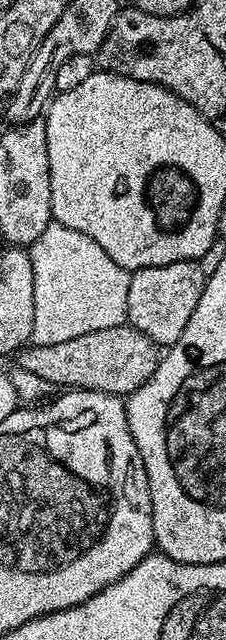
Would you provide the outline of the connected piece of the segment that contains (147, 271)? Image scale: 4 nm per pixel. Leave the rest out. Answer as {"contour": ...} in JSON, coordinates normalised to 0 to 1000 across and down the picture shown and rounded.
{"contour":[[[823,405],[748,414],[646,417],[575,425],[575,431],[558,503],[642,520],[642,527],[704,538],[708,544],[757,542],[801,520],[819,520],[836,495],[854,495],[854,483],[872,483],[872,470],[889,470],[907,434],[876,409]]]}

